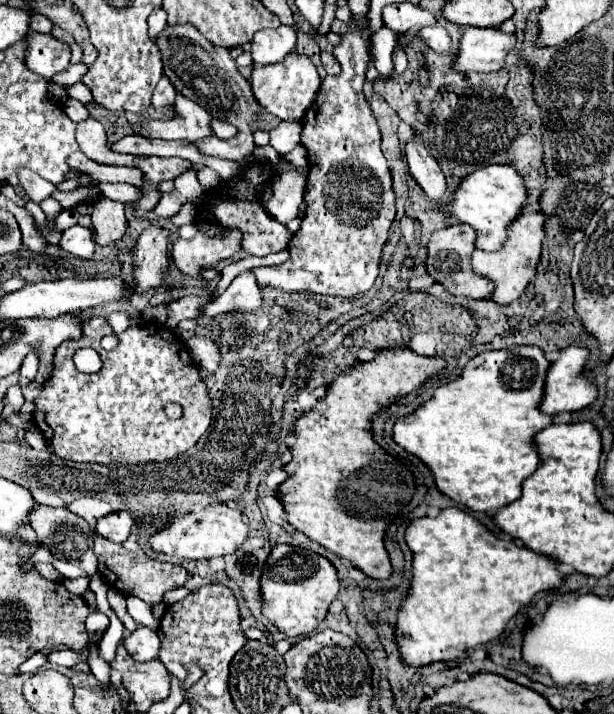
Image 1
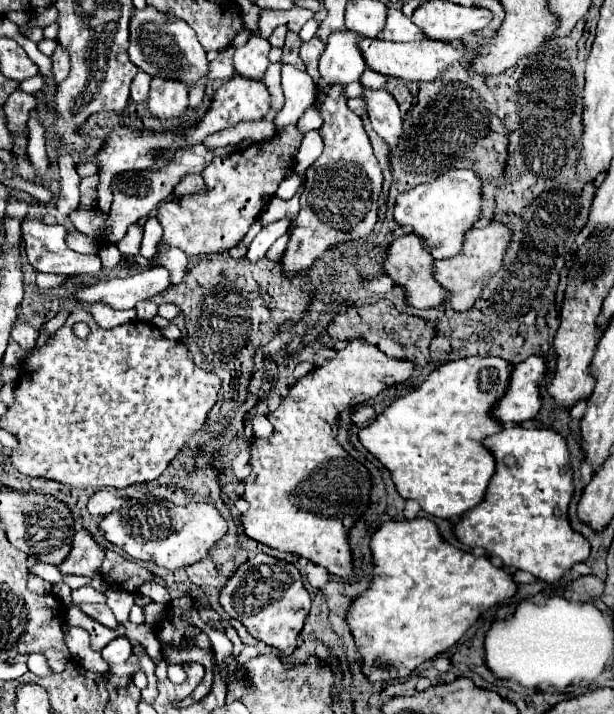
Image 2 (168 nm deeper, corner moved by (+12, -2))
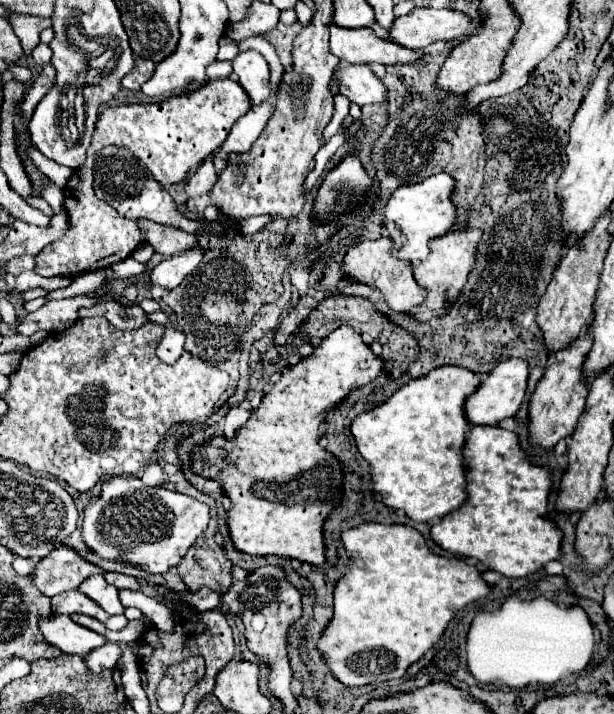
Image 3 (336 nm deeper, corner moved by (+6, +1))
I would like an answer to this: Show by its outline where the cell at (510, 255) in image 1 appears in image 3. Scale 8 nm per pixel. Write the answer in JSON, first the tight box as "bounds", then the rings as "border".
{"bounds":[412,228,482,322],"border":[[[466,228],[466,230],[454,230],[454,232],[448,232],[444,236],[438,236],[430,242],[430,254],[424,260],[412,264],[414,280],[422,288],[426,288],[426,292],[428,292],[426,300],[418,308],[412,310],[414,320],[430,322],[432,320],[430,314],[432,316],[442,316],[450,308],[450,304],[458,298],[458,292],[462,290],[462,286],[468,280],[470,268],[474,268],[474,256],[478,254],[476,244],[480,240],[480,234],[482,232],[478,232],[478,230]]]}

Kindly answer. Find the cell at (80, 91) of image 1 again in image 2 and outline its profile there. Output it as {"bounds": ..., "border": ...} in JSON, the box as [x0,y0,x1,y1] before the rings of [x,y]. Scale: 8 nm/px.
{"bounds":[20,75,46,93],"border":[[[36,75],[36,77],[28,79],[28,81],[22,81],[20,89],[28,91],[28,93],[42,93],[46,89],[46,79],[42,75]]]}

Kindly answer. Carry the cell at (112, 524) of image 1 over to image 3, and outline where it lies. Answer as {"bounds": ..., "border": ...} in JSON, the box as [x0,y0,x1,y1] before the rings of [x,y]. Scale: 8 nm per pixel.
{"bounds":[30,546,104,596],"border":[[[60,546],[38,562],[30,580],[44,596],[56,596],[66,590],[76,590],[94,574],[104,574],[104,570],[82,560],[72,548]]]}

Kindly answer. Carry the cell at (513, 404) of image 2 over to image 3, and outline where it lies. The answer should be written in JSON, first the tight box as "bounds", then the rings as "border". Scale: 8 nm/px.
{"bounds":[464,358,528,426],"border":[[[512,358],[512,360],[504,360],[498,366],[494,366],[488,376],[484,376],[478,384],[478,388],[466,398],[464,402],[464,412],[466,412],[466,420],[470,424],[486,424],[486,426],[494,426],[504,418],[510,418],[518,412],[524,394],[526,394],[526,382],[528,382],[528,364],[520,358]]]}

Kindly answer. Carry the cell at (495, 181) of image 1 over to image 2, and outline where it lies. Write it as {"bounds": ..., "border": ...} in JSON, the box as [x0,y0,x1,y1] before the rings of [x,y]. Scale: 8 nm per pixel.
{"bounds":[394,169,484,259],"border":[[[452,169],[430,183],[402,193],[396,199],[394,219],[420,235],[430,245],[434,259],[454,257],[464,247],[464,235],[482,215],[482,185],[484,181],[472,169]]]}

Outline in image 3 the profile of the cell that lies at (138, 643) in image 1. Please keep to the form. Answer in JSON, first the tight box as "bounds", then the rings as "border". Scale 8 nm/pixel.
{"bounds":[84,642,120,674],"border":[[[106,642],[104,646],[98,646],[98,648],[94,648],[92,652],[88,652],[88,654],[84,656],[84,662],[86,662],[88,672],[98,674],[100,670],[116,668],[118,658],[120,658],[120,648],[118,648],[118,644]]]}

